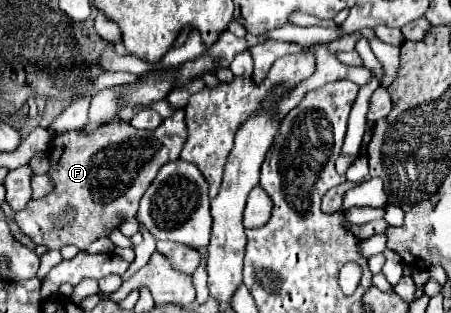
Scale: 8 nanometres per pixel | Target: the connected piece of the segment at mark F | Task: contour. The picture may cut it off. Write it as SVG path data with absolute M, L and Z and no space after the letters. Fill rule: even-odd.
M178 109L172 117L164 119L154 131L140 131L124 121L112 121L86 137L76 131L54 137L50 143L50 177L54 179L54 191L42 199L30 201L22 213L16 213L18 227L38 245L50 249L76 245L84 251L92 241L110 237L112 231L118 229L116 217L124 223L136 215L140 197L160 167L180 157L184 141L184 109ZM68 209L76 213L74 221L66 227L52 227L52 217Z

